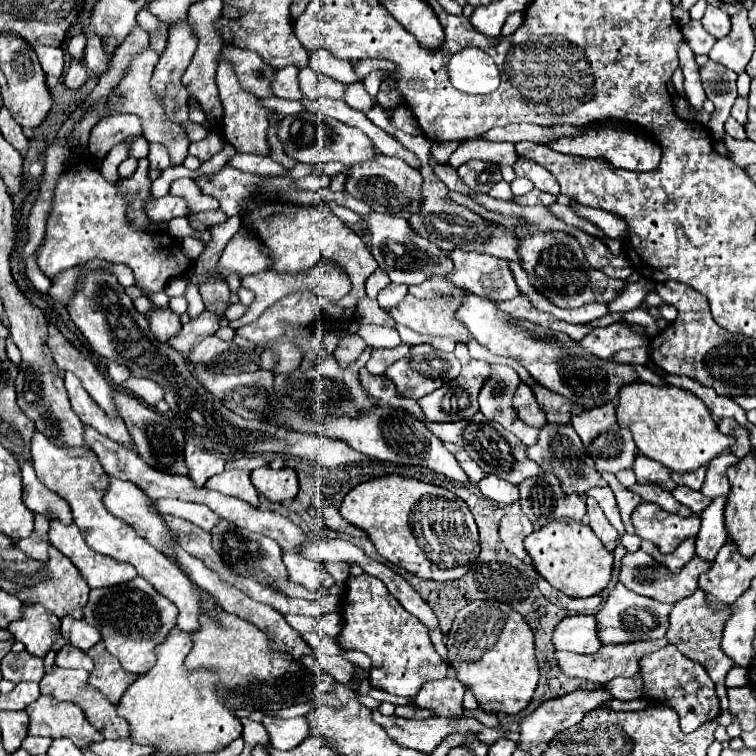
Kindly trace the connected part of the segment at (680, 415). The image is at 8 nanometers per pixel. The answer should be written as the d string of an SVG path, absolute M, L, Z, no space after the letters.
M640 381L624 385L624 389L618 393L616 421L620 427L630 429L636 447L646 457L656 459L658 463L678 473L708 465L710 459L726 453L734 443L734 437L722 435L716 429L710 411L694 393L674 385L650 385Z

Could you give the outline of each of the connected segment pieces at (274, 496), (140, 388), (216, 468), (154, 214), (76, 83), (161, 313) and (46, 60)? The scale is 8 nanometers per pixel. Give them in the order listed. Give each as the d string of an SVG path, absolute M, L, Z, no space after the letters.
M260 467L254 469L252 485L260 495L264 495L270 501L282 503L286 499L294 499L298 493L298 479L292 469L272 469L272 467Z
M130 377L130 381L124 381L120 387L126 389L126 391L130 391L130 393L134 393L134 395L140 397L140 399L144 399L144 403L148 403L148 405L152 405L152 407L164 397L164 391L160 389L160 385L154 385L154 383L148 381L148 379Z
M190 443L184 449L184 461L186 461L186 467L190 469L188 477L198 487L202 487L206 483L206 479L210 479L212 475L222 473L224 465L226 465L226 461L222 459L220 453L202 451L202 449L198 449L196 445L190 445Z
M172 195L148 200L145 209L149 218L156 223L170 221L174 217L184 217L190 213L190 209L182 201L182 197L172 197Z
M72 59L72 63L70 63L70 69L68 69L66 77L64 77L64 83L66 83L66 87L70 87L70 89L78 89L78 87L82 87L82 85L86 83L86 77L88 77L86 63Z
M154 309L150 315L150 329L156 339L168 341L172 335L180 331L180 319L170 309Z
M28 43L38 59L40 59L40 65L44 69L46 75L54 75L54 77L60 77L62 75L62 65L64 65L64 59L62 59L62 49L60 47L48 47L48 45L32 45Z

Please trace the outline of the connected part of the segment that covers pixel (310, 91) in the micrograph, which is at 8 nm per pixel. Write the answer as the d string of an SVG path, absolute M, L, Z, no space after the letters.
M312 67L300 69L300 89L308 99L318 97L330 97L330 99L344 99L346 95L346 83L340 83L336 79L330 79L326 75L318 75L312 71Z

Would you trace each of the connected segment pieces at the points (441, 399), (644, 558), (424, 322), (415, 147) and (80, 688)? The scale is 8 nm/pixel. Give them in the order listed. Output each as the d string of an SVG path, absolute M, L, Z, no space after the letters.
M486 363L480 367L462 367L462 373L454 381L422 397L418 405L426 421L448 423L472 417L478 411L476 397L482 389L482 381L488 375L488 369L490 367Z
M642 549L634 553L626 553L620 567L620 583L624 583L628 589L632 589L638 595L646 595L652 599L658 599L662 603L676 603L688 595L692 595L698 589L698 575L712 569L712 561L704 561L702 557L694 557L678 575L674 575L670 569L664 569L652 555L644 553Z
M406 295L406 299L390 311L390 315L406 327L426 335L447 337L453 341L470 340L470 332L464 325L460 325L452 313L460 307L464 299L452 297L438 297L436 301L418 301L413 295Z
M374 105L370 109L370 113L366 115L374 125L378 125L380 129L384 129L386 133L390 133L392 137L396 137L404 147L408 147L410 151L414 151L422 163L422 177L424 177L424 183L422 183L422 195L424 195L424 203L422 203L422 211L412 215L408 219L408 223L412 225L412 229L426 237L428 241L434 241L440 249L444 251L452 251L452 249L468 249L468 251L474 251L474 253L488 253L488 255L494 255L494 257L502 257L502 259L508 259L508 261L514 261L514 263L520 263L520 255L518 255L518 247L520 247L520 241L518 237L502 227L502 225L496 225L492 221L486 221L482 219L478 213L470 211L468 207L464 205L458 205L456 201L452 201L448 197L448 187L434 175L432 167L428 165L428 155L430 155L430 141L426 137L412 137L408 133L400 133L400 129L392 129L392 121L388 121L388 109L380 107L380 105Z
M54 667L50 673L46 673L40 681L40 691L44 695L52 695L56 701L70 701L74 705L78 705L84 715L88 717L88 721L104 735L104 739L120 739L120 737L128 737L130 735L130 725L128 721L124 721L122 717L118 717L116 707L98 691L92 689L92 685L88 685L88 671L84 669L62 669L62 667Z

